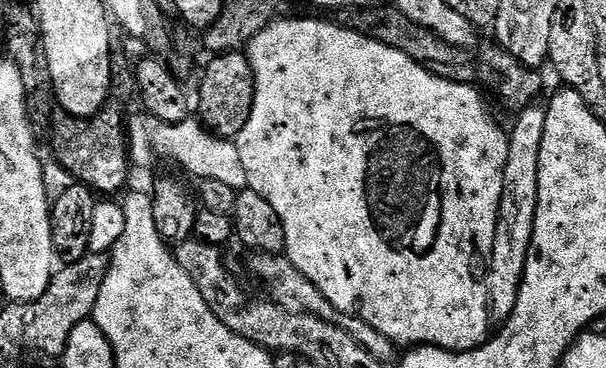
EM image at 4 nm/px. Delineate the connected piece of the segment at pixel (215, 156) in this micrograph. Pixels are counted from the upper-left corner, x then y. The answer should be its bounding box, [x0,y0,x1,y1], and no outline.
[128,16,509,352]

